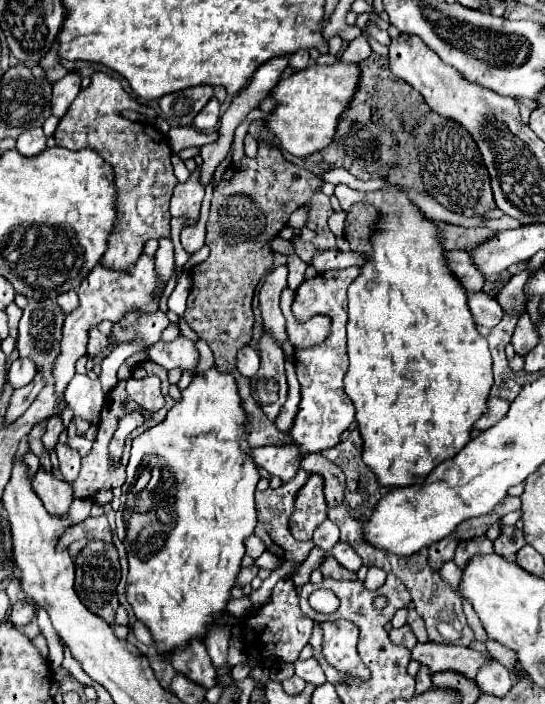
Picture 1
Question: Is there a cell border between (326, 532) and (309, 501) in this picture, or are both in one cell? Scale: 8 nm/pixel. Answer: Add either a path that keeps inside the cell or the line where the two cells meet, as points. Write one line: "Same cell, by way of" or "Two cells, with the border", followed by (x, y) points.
Two cells, with the border (311, 542), (315, 529), (317, 529), (317, 527), (321, 523), (323, 523), (325, 519), (328, 518)

